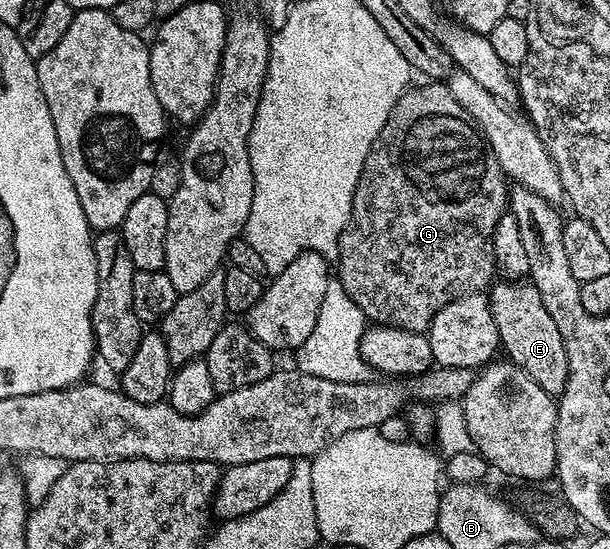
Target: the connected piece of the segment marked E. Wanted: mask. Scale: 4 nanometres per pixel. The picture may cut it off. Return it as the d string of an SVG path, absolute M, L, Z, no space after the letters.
M507 278L499 282L491 285L488 301L494 314L494 326L498 326L501 349L505 353L508 351L507 359L530 374L530 378L534 378L534 382L538 382L546 394L559 398L568 381L568 359L556 320L550 318L538 290L530 282Z

